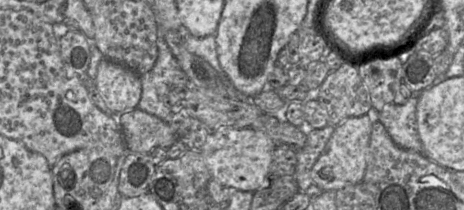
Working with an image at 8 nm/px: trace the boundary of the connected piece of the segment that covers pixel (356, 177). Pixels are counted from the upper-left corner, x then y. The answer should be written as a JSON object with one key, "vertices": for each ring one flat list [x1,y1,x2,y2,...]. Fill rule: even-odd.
{"vertices":[[368,115,350,117,335,126,325,149,311,169,311,178,321,191,337,191,363,182,373,122]]}

